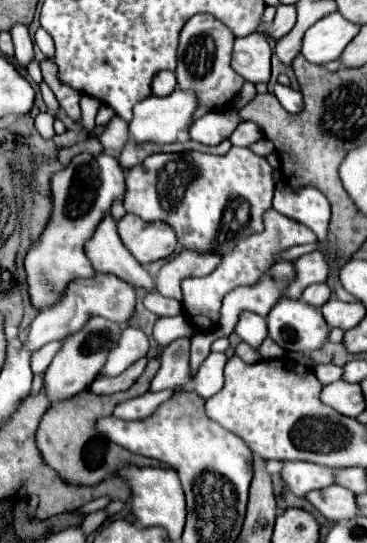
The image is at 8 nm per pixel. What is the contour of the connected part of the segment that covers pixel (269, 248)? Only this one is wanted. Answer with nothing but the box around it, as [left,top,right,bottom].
[182,209,318,331]

